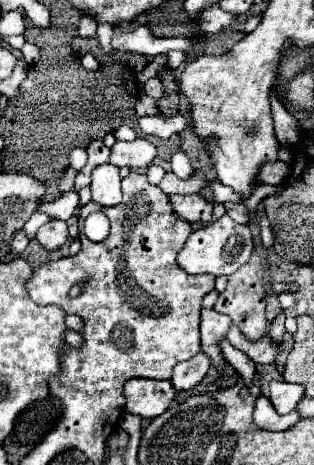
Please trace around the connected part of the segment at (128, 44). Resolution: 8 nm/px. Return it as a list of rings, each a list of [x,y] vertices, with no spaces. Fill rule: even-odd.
[[[113,25],[111,47],[155,57],[155,55],[163,55],[171,49],[187,51],[191,47],[191,39],[183,39],[183,37],[159,39],[159,37],[153,37],[145,25],[141,25],[137,31],[123,31],[123,29],[119,29],[119,25]]]

